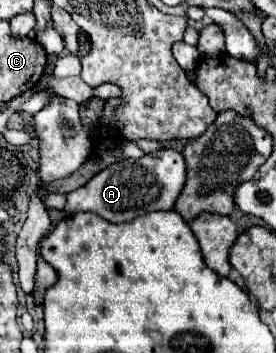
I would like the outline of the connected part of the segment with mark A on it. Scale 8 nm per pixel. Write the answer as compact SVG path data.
M158 149L154 153L142 155L140 159L122 159L108 165L104 171L96 173L84 187L68 193L64 211L92 211L112 223L124 223L138 215L150 211L168 211L174 209L174 203L184 187L186 163L182 153L174 149Z

